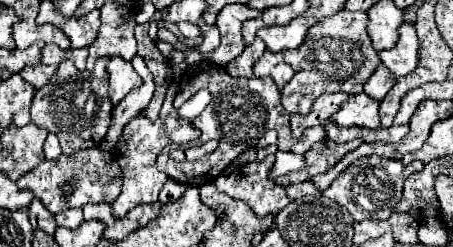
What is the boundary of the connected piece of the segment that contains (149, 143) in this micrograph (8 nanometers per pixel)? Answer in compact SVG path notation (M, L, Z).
M173 82L167 90L163 108L161 108L161 116L157 122L145 120L145 116L135 116L123 130L123 136L119 140L119 144L115 146L115 158L117 164L123 170L123 190L119 194L119 198L113 202L113 216L123 218L131 208L135 208L137 204L153 204L157 202L157 196L163 188L163 184L167 182L167 174L159 172L155 166L155 158L161 154L161 150L169 144L183 144L183 142L191 142L199 138L197 128L193 128L193 124L185 118L181 118L177 114L177 110L173 108L173 96L177 94L177 84Z

